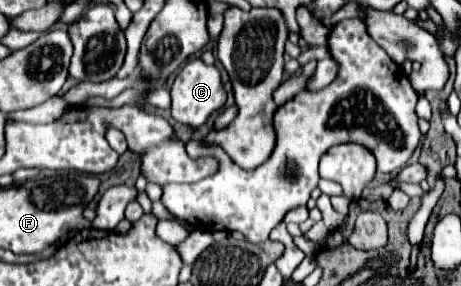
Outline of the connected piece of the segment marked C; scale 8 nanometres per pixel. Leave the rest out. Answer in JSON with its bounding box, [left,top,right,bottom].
[170,59,226,127]

